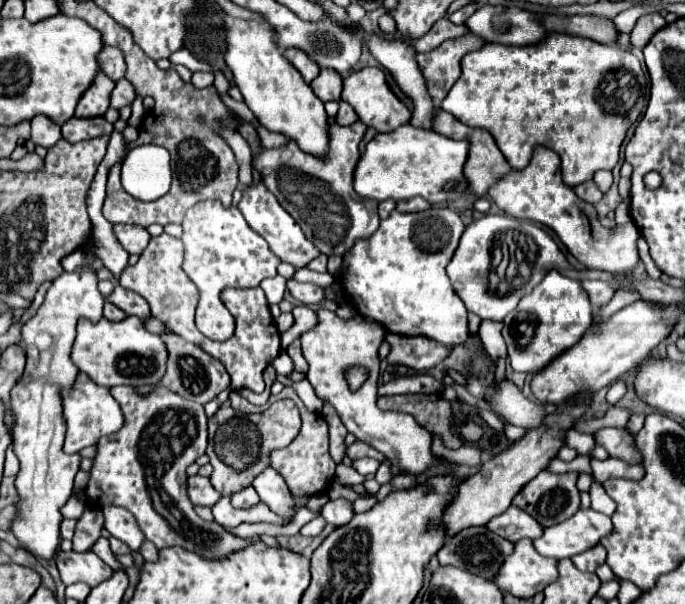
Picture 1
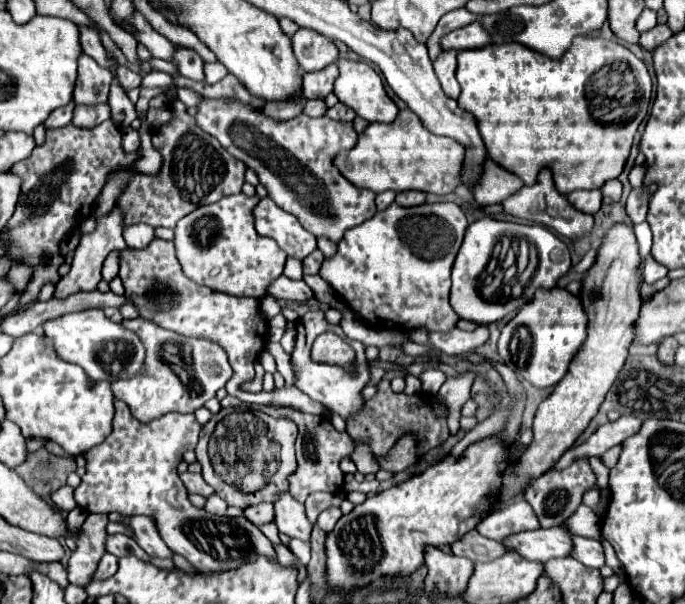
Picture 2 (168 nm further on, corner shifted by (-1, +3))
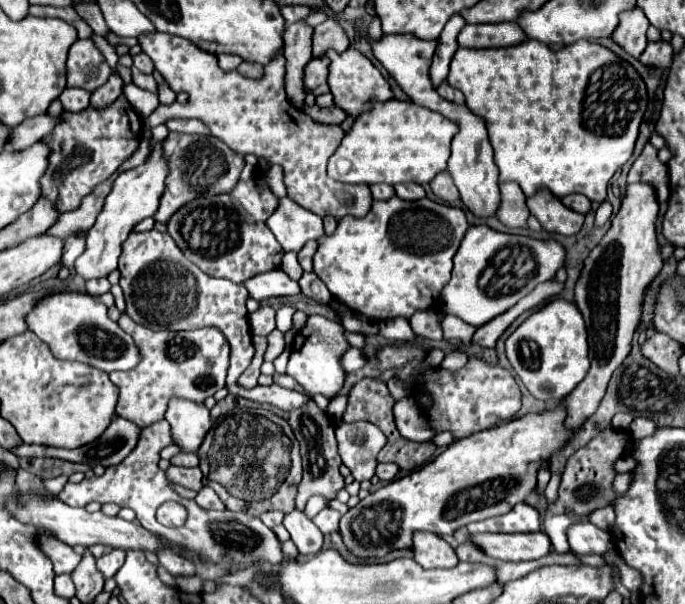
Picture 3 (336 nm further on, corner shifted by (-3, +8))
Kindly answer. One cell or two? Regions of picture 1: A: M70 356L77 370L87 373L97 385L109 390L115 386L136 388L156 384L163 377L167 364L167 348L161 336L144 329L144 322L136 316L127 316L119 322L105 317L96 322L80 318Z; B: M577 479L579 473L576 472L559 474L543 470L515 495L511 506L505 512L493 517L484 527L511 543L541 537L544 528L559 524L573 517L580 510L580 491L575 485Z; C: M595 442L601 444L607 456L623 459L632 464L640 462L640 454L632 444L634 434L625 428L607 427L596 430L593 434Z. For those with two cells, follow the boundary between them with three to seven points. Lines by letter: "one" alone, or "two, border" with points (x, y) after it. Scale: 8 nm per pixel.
A: one
B: two, border (512, 504), (530, 514), (544, 527)
C: one

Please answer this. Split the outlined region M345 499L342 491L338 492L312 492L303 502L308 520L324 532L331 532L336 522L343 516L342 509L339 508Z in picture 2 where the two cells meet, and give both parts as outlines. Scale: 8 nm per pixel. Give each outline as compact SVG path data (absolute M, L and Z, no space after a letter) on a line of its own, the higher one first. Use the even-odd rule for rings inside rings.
M342 491L312 492L312 494L307 496L307 500L303 502L303 506L305 506L306 517L313 525L315 525L320 513L330 507L339 507L344 499L345 494Z
M327 508L327 510L324 510L322 513L320 513L320 516L318 516L317 521L315 522L315 525L324 530L326 533L331 532L341 516L343 516L341 508Z

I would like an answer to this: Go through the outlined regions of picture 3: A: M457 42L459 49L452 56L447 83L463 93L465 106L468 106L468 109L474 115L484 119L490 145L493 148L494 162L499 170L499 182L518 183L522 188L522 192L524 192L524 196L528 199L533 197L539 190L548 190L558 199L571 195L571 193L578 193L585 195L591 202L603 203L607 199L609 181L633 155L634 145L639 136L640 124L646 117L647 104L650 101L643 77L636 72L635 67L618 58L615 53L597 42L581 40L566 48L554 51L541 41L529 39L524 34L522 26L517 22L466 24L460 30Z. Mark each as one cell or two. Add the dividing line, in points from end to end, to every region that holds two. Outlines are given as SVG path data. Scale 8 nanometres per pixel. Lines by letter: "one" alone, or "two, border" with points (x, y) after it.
A: two, border (528, 39), (512, 46), (504, 47), (459, 47)

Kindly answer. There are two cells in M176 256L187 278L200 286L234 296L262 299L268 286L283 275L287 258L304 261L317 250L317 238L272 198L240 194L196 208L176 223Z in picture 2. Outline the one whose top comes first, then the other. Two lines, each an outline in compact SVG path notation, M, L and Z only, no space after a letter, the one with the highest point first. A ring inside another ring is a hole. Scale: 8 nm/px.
M257 195L224 196L219 202L196 208L176 223L176 256L187 278L200 286L234 296L262 299L268 286L283 275L287 256L273 238L256 232L252 210L261 199Z
M261 198L252 210L256 232L273 238L285 254L295 260L304 258L317 250L317 238L305 230L293 214L280 208L272 198Z

